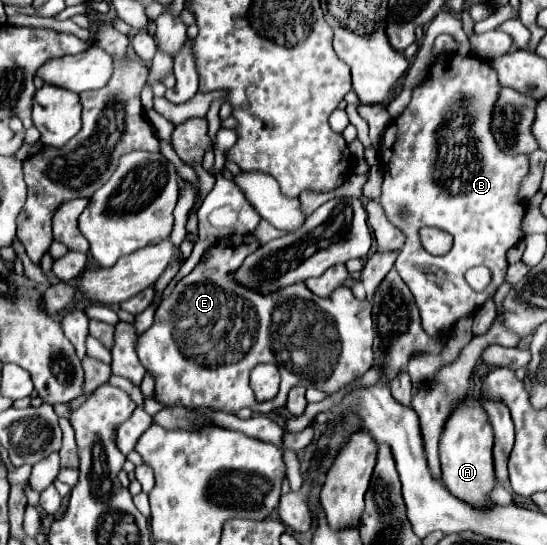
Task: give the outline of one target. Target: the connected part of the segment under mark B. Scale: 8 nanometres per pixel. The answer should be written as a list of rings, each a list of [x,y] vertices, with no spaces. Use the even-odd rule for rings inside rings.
[[[457,52],[441,54],[431,64],[429,76],[423,80],[423,84],[415,88],[409,106],[383,132],[381,164],[385,180],[379,204],[389,222],[395,224],[405,234],[405,246],[397,256],[395,270],[415,296],[415,302],[425,324],[425,332],[429,332],[429,336],[449,332],[459,318],[479,310],[481,304],[495,294],[495,290],[505,280],[507,250],[513,248],[525,236],[521,226],[525,206],[517,198],[517,192],[521,180],[529,174],[529,156],[527,154],[509,156],[495,142],[495,136],[491,132],[491,116],[493,106],[499,98],[499,90],[501,84],[489,60],[483,60],[475,54],[467,56],[461,56]],[[425,226],[443,228],[445,232],[453,234],[455,244],[451,252],[447,252],[445,256],[431,256],[423,248],[419,238],[419,230]],[[473,266],[487,266],[493,274],[491,284],[483,292],[475,292],[465,280],[465,272]]]

